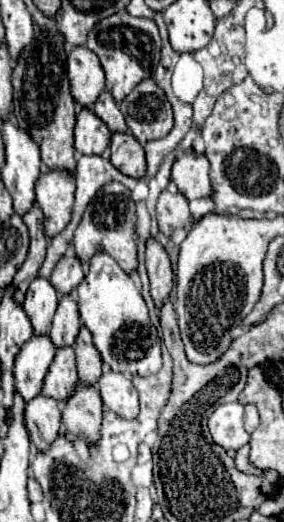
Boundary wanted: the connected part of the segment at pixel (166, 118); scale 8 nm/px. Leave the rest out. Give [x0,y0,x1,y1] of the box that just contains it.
[121,77,173,145]

